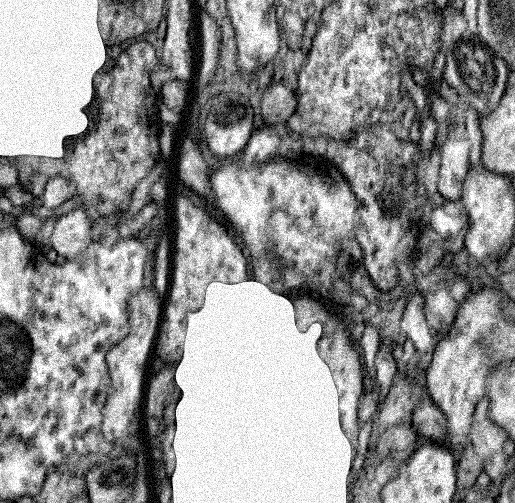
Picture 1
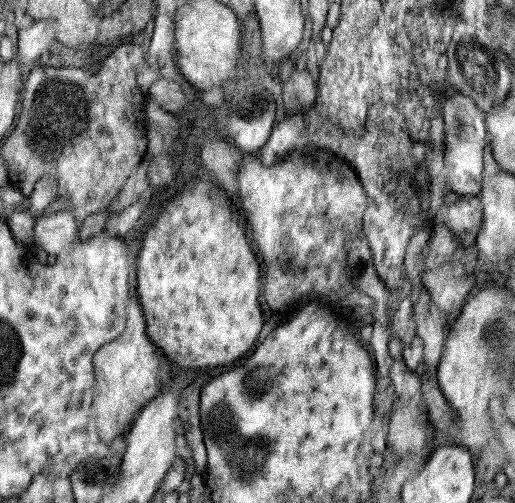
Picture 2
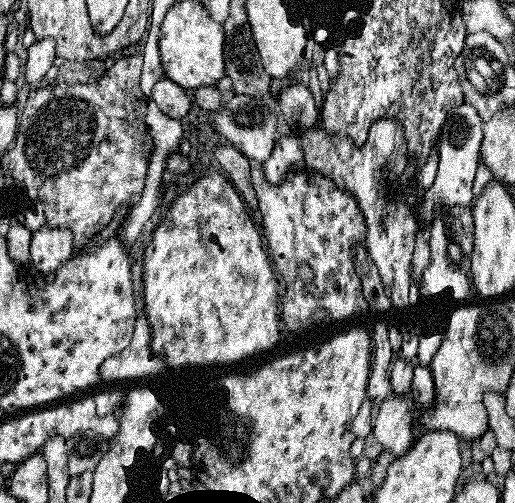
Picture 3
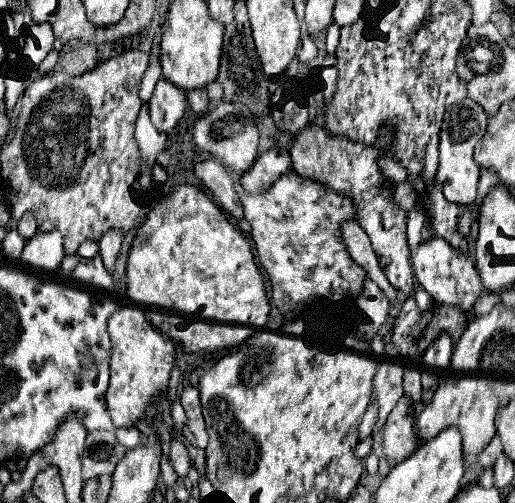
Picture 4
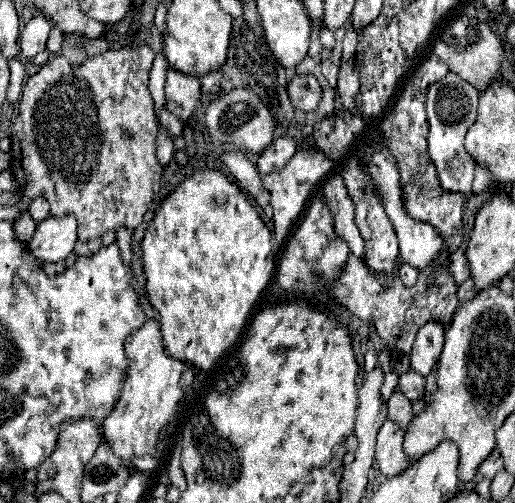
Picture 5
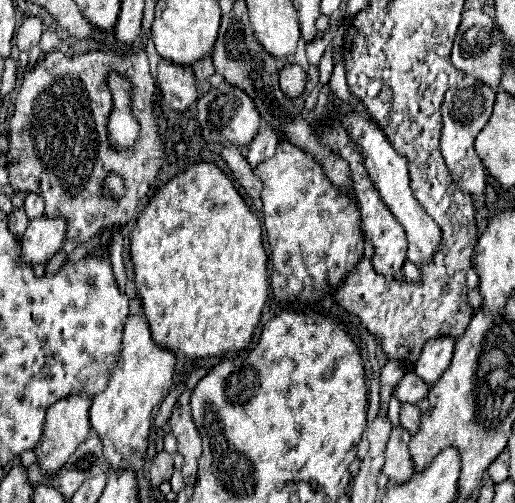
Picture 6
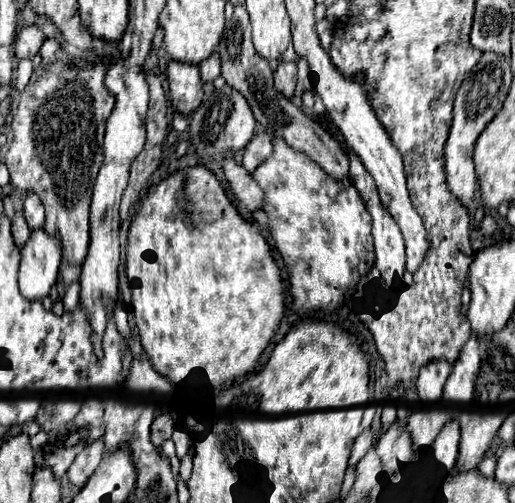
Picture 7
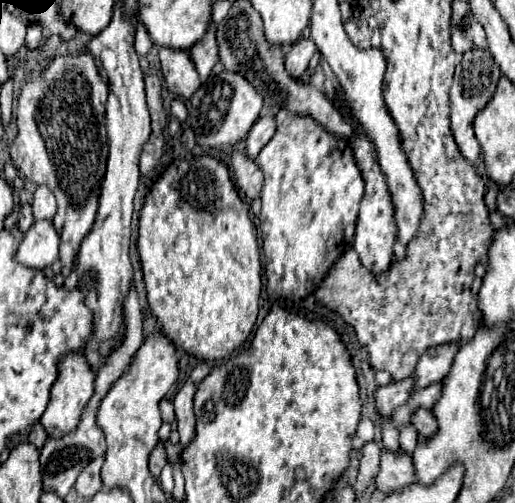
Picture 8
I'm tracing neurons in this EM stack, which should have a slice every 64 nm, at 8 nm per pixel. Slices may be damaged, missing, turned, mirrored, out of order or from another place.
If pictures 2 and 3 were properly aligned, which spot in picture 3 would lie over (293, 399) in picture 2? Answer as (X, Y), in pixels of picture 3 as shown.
(290, 377)

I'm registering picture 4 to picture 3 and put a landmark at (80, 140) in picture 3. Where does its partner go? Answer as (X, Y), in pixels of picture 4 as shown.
(75, 143)

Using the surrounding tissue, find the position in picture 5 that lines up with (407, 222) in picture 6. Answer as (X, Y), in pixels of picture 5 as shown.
(397, 215)

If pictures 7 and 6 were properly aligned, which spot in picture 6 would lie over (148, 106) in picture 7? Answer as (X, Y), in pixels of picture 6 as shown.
(145, 101)

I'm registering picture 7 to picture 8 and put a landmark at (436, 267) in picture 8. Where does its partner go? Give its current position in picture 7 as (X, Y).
(432, 290)

